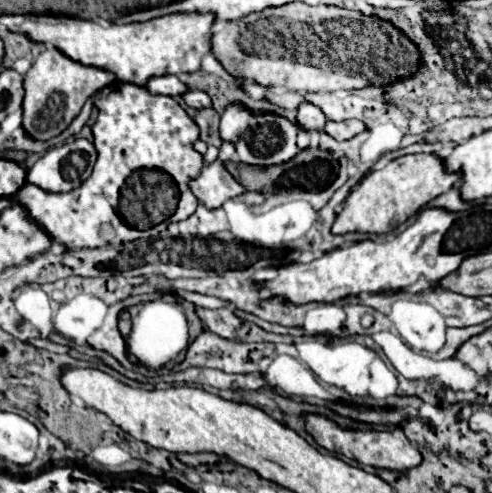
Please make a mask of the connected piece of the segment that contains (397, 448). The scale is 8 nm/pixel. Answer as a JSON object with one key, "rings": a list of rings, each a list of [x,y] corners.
{"rings":[[[307,416],[307,432],[317,440],[319,446],[333,454],[341,454],[347,458],[353,458],[361,464],[369,464],[373,468],[387,468],[387,470],[411,470],[421,464],[421,452],[415,442],[411,442],[405,436],[395,436],[393,432],[379,432],[379,430],[343,430],[335,422],[323,418],[323,416]]]}

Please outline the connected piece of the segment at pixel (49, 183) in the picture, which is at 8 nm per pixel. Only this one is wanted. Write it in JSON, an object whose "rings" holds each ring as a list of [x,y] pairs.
{"rings":[[[75,138],[45,152],[27,170],[27,180],[47,192],[71,192],[89,178],[95,160],[95,146],[89,140]]]}

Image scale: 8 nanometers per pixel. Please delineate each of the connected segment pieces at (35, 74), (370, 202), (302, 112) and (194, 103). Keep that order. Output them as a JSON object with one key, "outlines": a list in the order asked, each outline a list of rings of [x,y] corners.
{"outlines":[[[[47,46],[37,60],[33,62],[31,70],[25,74],[23,88],[23,130],[27,136],[35,140],[51,140],[59,136],[73,118],[81,112],[85,100],[93,96],[99,88],[105,88],[107,84],[113,84],[115,76],[111,72],[103,72],[101,68],[87,68],[83,64],[75,64],[73,60],[67,60],[59,50]]],[[[411,154],[411,156],[403,156],[397,160],[391,160],[387,166],[371,170],[359,184],[357,190],[353,190],[343,204],[343,210],[337,214],[331,232],[333,234],[347,234],[347,232],[369,232],[369,234],[387,234],[393,232],[399,224],[403,224],[405,220],[409,220],[411,216],[415,216],[421,208],[425,208],[433,198],[437,198],[439,194],[447,192],[455,182],[459,180],[459,172],[455,174],[447,174],[443,168],[441,158],[437,158],[435,154]]],[[[305,102],[305,104],[299,106],[299,110],[297,110],[297,124],[299,124],[299,128],[303,128],[307,132],[323,130],[325,122],[327,122],[325,114],[317,106],[313,106],[309,102]]],[[[189,88],[181,98],[185,100],[185,104],[187,104],[187,106],[197,108],[197,110],[203,110],[203,108],[209,108],[209,106],[211,106],[211,98],[209,98],[203,90]]]]}

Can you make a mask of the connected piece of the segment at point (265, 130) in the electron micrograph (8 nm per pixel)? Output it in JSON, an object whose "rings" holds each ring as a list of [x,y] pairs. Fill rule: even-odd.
{"rings":[[[239,104],[229,106],[223,114],[221,114],[221,138],[223,140],[231,140],[237,148],[239,160],[245,164],[253,164],[253,166],[273,166],[273,164],[281,164],[291,160],[299,150],[295,146],[295,138],[297,138],[297,124],[289,122],[287,118],[275,116],[275,114],[253,114],[249,110],[245,110]]]}

